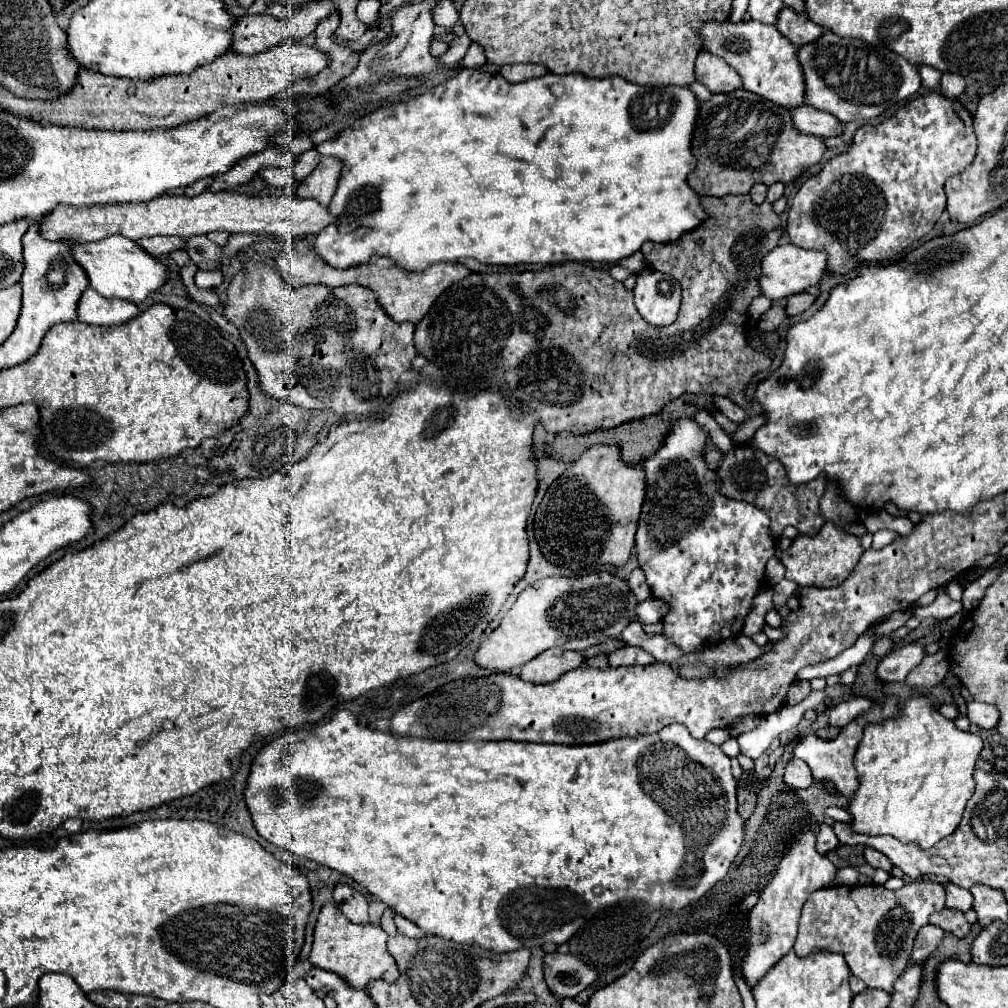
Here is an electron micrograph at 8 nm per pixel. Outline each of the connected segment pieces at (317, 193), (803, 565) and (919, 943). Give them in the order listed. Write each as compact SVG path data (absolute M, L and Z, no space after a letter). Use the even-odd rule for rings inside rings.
M322 157L318 167L298 185L296 195L300 199L314 199L314 201L322 203L322 207L326 207L336 191L338 171L340 171L338 159Z
M824 523L814 537L798 535L790 549L782 555L782 563L786 567L784 577L798 583L800 587L834 587L840 585L852 573L862 553L864 551L858 543L858 537L838 527L830 527L830 523Z
M934 925L922 927L922 931L918 931L918 937L914 943L916 947L912 951L912 959L916 963L924 963L938 949L942 939L944 939L944 931L940 927L934 927Z

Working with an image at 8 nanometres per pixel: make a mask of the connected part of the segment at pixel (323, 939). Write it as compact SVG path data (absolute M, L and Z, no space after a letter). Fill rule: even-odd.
M326 903L320 909L320 915L314 927L310 963L314 967L342 975L356 989L364 989L366 983L372 979L384 979L388 983L394 983L394 979L398 979L398 967L394 963L394 957L388 955L386 951L386 939L388 935L382 931L382 927L376 927L370 923L354 925L342 915L342 911L338 911L334 903Z

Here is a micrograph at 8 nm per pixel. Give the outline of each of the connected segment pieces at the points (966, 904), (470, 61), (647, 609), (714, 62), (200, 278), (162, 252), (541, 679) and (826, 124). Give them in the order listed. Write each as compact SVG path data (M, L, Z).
M944 883L944 891L946 891L946 907L958 909L964 913L972 907L972 895L968 889L962 889L954 883Z
M472 43L468 53L464 55L464 59L460 61L460 65L464 67L482 67L482 61L484 61L484 51L478 43Z
M646 599L636 607L636 621L640 621L642 625L648 623L656 623L658 619L662 619L662 615L666 613L666 605L658 603L656 599Z
M700 51L694 63L696 81L706 85L712 93L730 93L742 85L742 79L736 71L732 71L722 59Z
M200 270L195 274L194 279L200 289L216 288L222 283L222 273L219 270Z
M152 237L152 239L140 239L138 243L146 251L150 251L154 257L168 257L174 249L186 251L188 239L180 239L180 237Z
M546 649L532 661L528 661L522 669L518 669L518 677L532 683L552 683L562 673L576 669L582 665L582 653Z
M800 105L790 109L792 125L796 131L804 135L814 135L814 137L832 137L842 133L842 123L836 121L830 113L818 111L810 105Z

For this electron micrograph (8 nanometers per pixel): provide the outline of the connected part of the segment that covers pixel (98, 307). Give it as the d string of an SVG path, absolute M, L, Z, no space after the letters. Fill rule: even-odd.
M88 287L78 301L78 321L88 325L122 325L138 315L134 303L106 299Z

